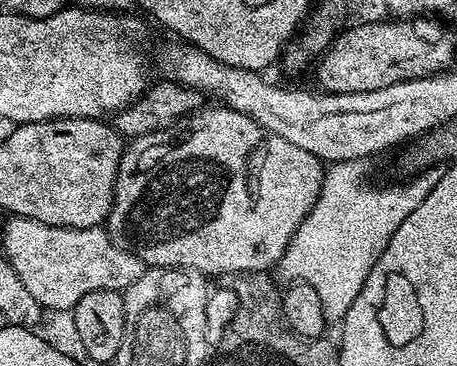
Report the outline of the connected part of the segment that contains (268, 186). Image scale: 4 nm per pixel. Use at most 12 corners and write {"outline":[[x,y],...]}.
{"outline":[[230,107],[130,140],[105,230],[147,267],[278,264],[325,163]]}

